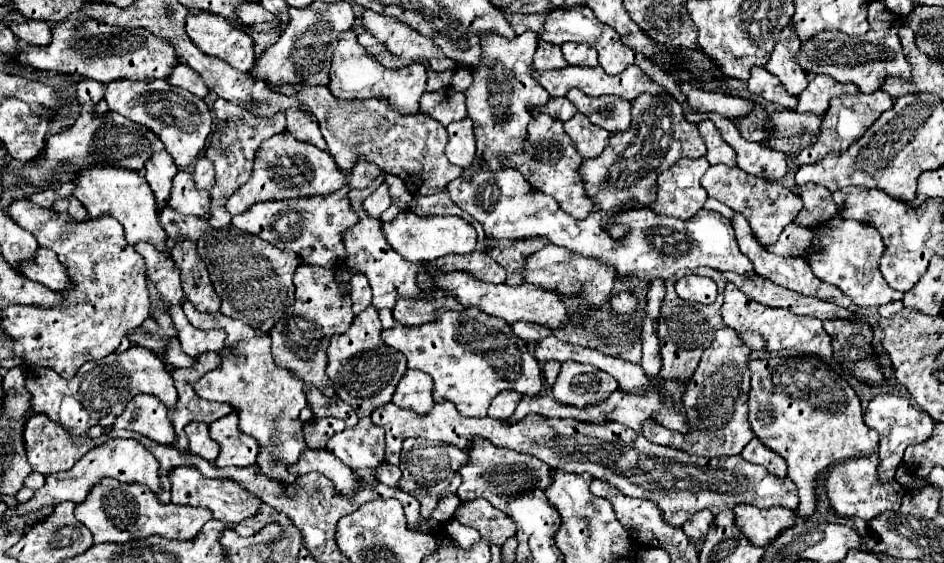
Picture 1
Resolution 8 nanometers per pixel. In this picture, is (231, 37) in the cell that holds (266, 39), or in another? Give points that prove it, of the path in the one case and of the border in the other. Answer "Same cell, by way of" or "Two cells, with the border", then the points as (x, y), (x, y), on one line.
Two cells, with the border (228, 19), (232, 26), (238, 27), (242, 32), (250, 35), (250, 38), (253, 40), (255, 59)

